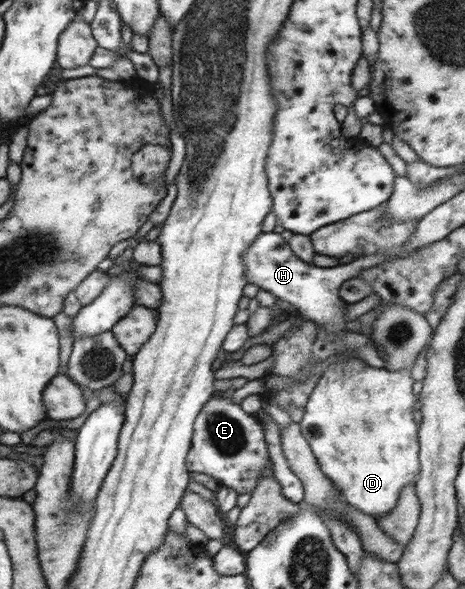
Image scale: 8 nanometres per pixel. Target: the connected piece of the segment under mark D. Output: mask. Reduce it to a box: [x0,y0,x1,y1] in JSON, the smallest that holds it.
[299,358,421,519]

